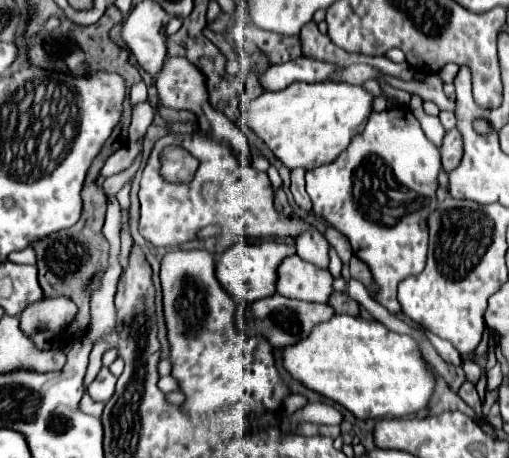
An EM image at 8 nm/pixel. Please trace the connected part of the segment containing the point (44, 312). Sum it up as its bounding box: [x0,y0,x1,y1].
[20,298,78,336]

